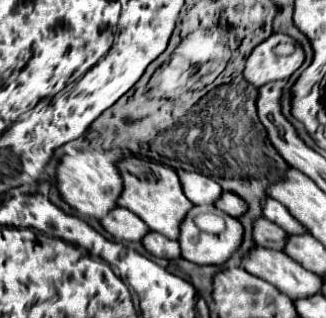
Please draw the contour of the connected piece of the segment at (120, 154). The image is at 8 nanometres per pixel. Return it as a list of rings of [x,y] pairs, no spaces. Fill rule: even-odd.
[[[82,149],[76,153],[64,155],[58,165],[58,171],[56,171],[58,189],[60,189],[62,199],[66,203],[70,203],[78,211],[78,215],[82,215],[82,217],[100,219],[102,215],[110,213],[114,207],[118,207],[118,195],[122,195],[122,177],[120,177],[118,163],[128,157],[146,159],[146,161],[150,159],[150,157],[138,155],[128,149],[110,149],[110,151]],[[106,189],[110,189],[110,193],[106,193]]]

